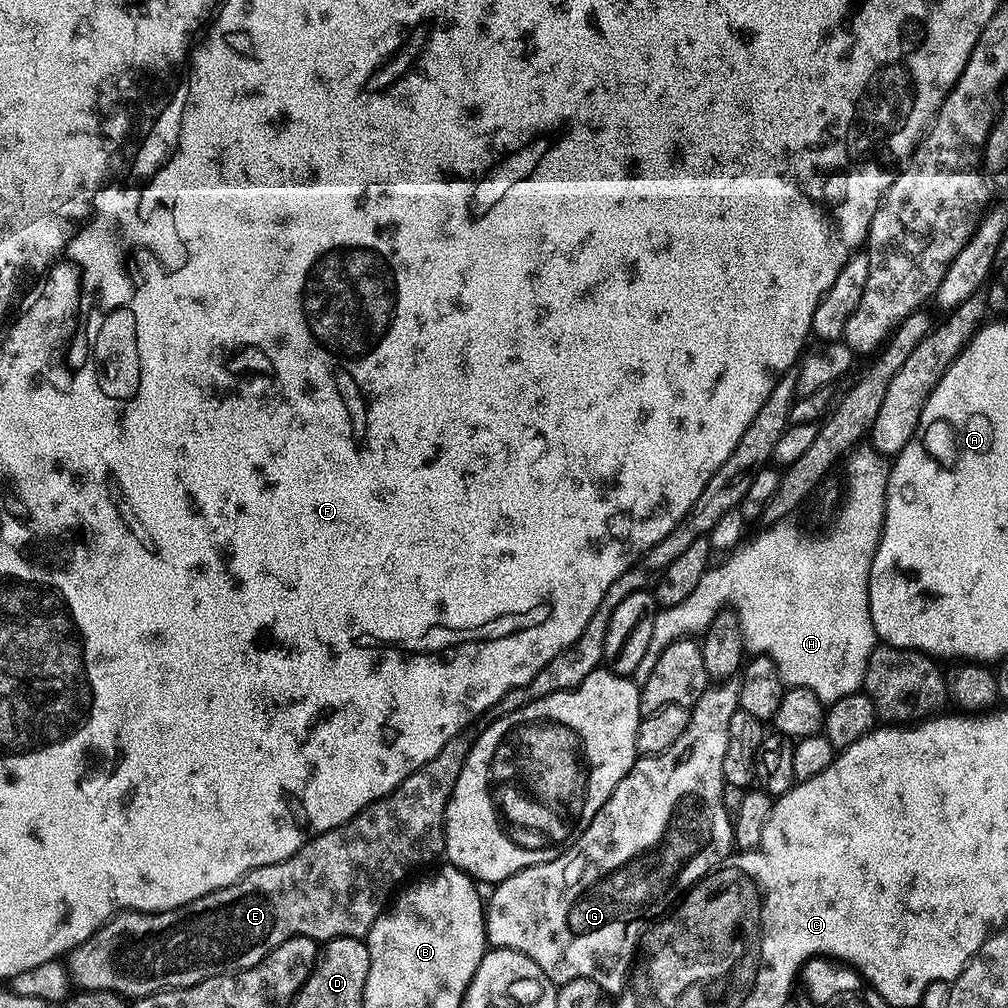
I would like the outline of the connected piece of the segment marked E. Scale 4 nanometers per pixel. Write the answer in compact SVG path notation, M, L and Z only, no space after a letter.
M465 730L459 732L454 738L450 738L450 742L446 742L446 746L442 746L442 750L438 750L438 754L434 754L434 758L430 758L430 762L426 762L426 766L422 766L417 772L410 774L410 778L403 780L388 796L383 796L374 802L370 802L370 806L366 806L361 812L354 814L354 818L342 822L342 826L334 826L334 830L326 830L322 834L307 840L290 858L286 858L282 862L274 862L270 866L262 866L261 868L250 870L238 882L234 882L222 890L214 890L210 894L206 894L202 898L198 898L181 908L166 910L165 912L126 911L113 916L85 944L80 944L72 949L70 953L70 959L72 959L70 970L73 979L75 981L77 979L82 984L80 986L86 990L112 991L119 993L124 998L130 998L130 996L132 996L131 998L139 998L141 996L151 996L153 992L162 992L165 988L189 988L206 978L227 976L233 972L241 972L258 962L262 962L262 958L266 958L266 954L270 954L270 950L282 946L282 942L286 942L295 936L305 936L317 942L337 940L343 936L367 937L376 919L383 916L389 907L394 893L409 879L409 877L407 878L408 872L422 867L423 864L430 863L431 860L441 859L444 850L444 815L446 814L446 806L450 802L450 794L454 790L454 782L458 782L458 774L462 774L462 766L466 766L466 758L472 749L474 736L473 733L470 733L471 731Z

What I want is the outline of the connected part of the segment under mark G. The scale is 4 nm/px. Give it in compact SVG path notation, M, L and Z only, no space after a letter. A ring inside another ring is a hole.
M729 678L713 683L702 694L700 701L692 705L690 711L692 717L686 730L682 730L682 738L678 738L678 742L674 742L674 746L670 746L670 750L659 752L656 756L637 758L634 766L626 774L626 778L622 778L622 782L618 782L618 786L614 786L610 798L606 798L606 802L602 806L602 810L598 810L598 814L594 814L594 822L590 822L588 829L579 836L572 847L550 862L523 868L518 874L501 880L491 889L492 897L487 897L486 900L484 932L487 934L489 945L492 948L509 948L526 954L539 966L542 974L546 974L546 978L550 978L552 983L557 986L570 982L574 978L590 978L594 982L598 982L598 986L602 986L602 990L609 994L619 994L624 990L626 986L626 983L623 982L624 972L628 966L629 953L632 953L633 946L634 926L631 923L636 920L637 914L650 910L669 909L681 897L682 893L699 882L696 876L703 879L717 866L723 865L729 859L734 848L733 817L728 815L726 806L722 802L725 786L722 761L726 758L726 742L730 738L730 718L734 718L734 714L740 711L739 679Z

